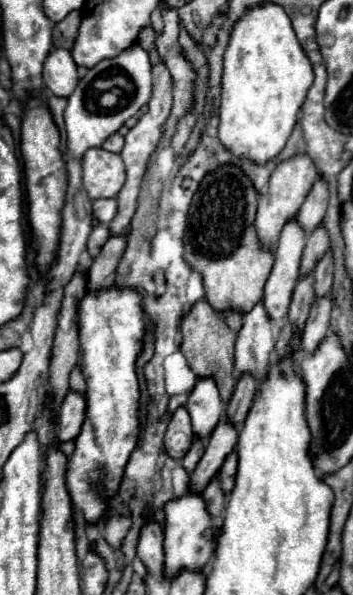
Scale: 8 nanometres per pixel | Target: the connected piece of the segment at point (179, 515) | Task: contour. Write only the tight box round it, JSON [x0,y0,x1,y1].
[165,487,215,579]

